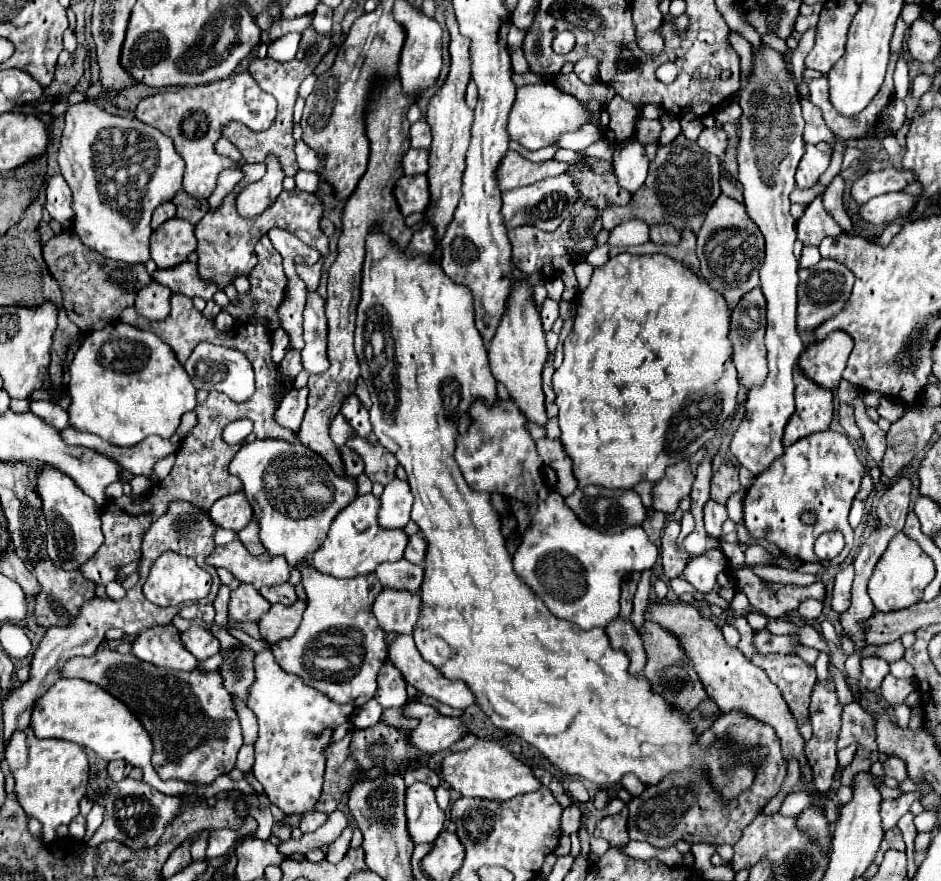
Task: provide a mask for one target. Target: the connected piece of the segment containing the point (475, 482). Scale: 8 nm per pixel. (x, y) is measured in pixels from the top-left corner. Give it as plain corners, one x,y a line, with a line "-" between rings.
477,401
469,413
473,425
467,435
457,439
455,461
471,489
513,497
513,513
521,535
521,545
513,555
517,575
535,589
555,617
575,623
581,629
607,627
619,615
619,587
623,577
631,571
643,571
645,565
647,569
653,567
659,555
657,547
647,539
641,525
627,527
625,533
617,535
597,533
583,525
561,497
553,497
551,487
541,479
543,461
525,429
527,419
513,401
497,401
493,407

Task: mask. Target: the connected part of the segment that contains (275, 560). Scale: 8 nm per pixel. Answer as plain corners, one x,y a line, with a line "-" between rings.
233,539
229,545
215,547
213,553
205,559
211,567
225,567
233,573
235,579
241,583
249,583
255,589
261,589
265,585
281,585
289,579
289,563
285,557
273,557
273,555
251,555
239,539

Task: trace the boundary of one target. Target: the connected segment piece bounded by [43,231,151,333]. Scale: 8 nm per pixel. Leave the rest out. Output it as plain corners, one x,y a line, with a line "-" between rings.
63,231
61,235
55,235
43,245
43,259
47,263
47,269
51,277
59,283
59,289
63,293
63,305
69,315
69,319
81,329
81,331
99,331
109,323
115,323
119,313
125,307
131,307
139,289
151,283
151,277
145,269
145,265
131,265
123,261
113,261
107,257
101,257
97,251
85,247
77,233

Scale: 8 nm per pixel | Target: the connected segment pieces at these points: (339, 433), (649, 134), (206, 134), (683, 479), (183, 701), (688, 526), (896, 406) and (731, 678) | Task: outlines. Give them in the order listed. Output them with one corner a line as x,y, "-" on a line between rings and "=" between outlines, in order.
339,413
333,423
331,423
331,439
337,447
343,447
347,443
347,439
351,439
355,435
355,431
349,427
349,423
345,421
345,417
=
643,117
643,119
637,123
637,139
643,141
643,145
647,145
647,143
657,143
657,135
659,135
659,131
661,131
661,129
657,129
657,127
661,127
657,119
651,121
651,119
645,119
645,117
=
237,73
209,85
181,87
145,97
137,105
135,117
151,127
157,127
173,139
175,151
185,161
183,189
195,199
207,199
215,189
217,175
225,167
235,167
229,157
221,157
215,153
215,143
221,137
225,123
239,121
251,130
261,132
269,129
269,125
275,121
275,111
275,97
261,91
257,81
249,73
=
679,461
671,465
661,481
657,481
651,489
653,507
663,513
675,513
679,509
679,499
691,493
693,485
693,471
687,461
=
107,649
107,651
97,651
91,657
69,659
61,669
61,677
95,683
107,693
111,693
113,697
117,697
119,701
125,701
125,705
133,711
133,715
141,721
141,725
151,735
151,741
153,741
151,762
161,779
213,783
219,775
225,775
235,767
237,753
243,745
241,725
239,725
239,715
233,707
233,697
225,693
225,687
221,685
221,675
217,671
207,673
207,675
201,675
199,669
195,669
193,673
181,673
175,669
161,669
161,667
143,663
131,653
121,655
117,651
=
685,511
683,517
681,517
681,535
679,535
679,541
683,541
695,527
695,521
693,521
693,515
691,511
=
883,397
883,399
881,399
881,405
879,405
877,411
879,411
879,415
881,415
883,419
887,419
889,423
895,423
895,421
899,421
899,419
903,417
905,407
903,407
903,403
897,401
897,399
=
649,601
649,607
645,611
645,621
653,621
653,623
661,625
663,629
671,631
677,637
687,659
693,663
693,669
699,675
707,695
719,705
719,709
723,713
733,707
739,707
745,713
749,713
751,717
755,717
757,721
771,725
775,729
777,737
781,739
783,755
789,757
789,753
797,753
797,759
801,763
801,779
809,781
809,769
805,769
805,755
803,755
805,741
799,735
797,721
793,721
789,707
785,707
785,701
783,701
779,689
769,681
767,673
761,667
753,665
739,649
729,647
725,643
723,633
719,629
719,625
715,625
713,619
701,615
701,611
689,603

